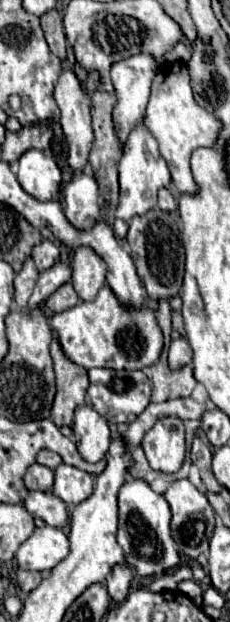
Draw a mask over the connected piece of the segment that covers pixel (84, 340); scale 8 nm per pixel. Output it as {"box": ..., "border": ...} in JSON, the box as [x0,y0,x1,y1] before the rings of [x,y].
{"box":[49,285,163,371],"border":[[[103,285],[95,301],[81,301],[73,309],[53,315],[49,325],[57,331],[65,355],[85,369],[107,367],[135,371],[151,367],[163,351],[163,333],[157,325],[155,313],[147,305],[123,307],[107,285]]]}

